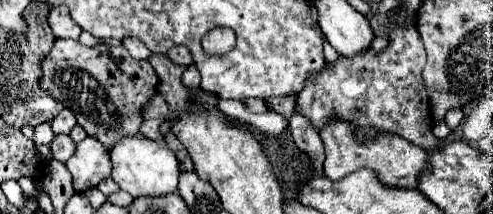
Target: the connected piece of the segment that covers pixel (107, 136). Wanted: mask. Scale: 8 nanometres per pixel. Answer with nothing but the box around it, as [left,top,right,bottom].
[40,40,158,148]

